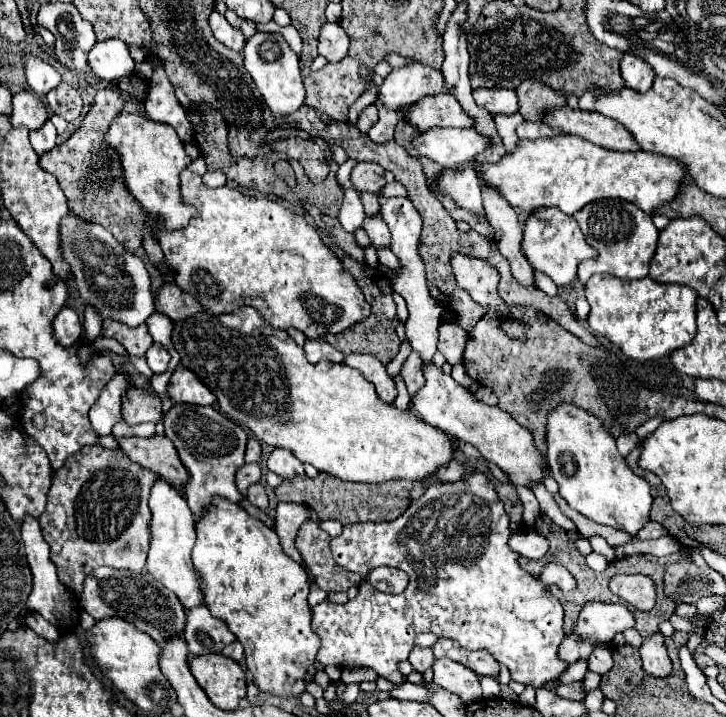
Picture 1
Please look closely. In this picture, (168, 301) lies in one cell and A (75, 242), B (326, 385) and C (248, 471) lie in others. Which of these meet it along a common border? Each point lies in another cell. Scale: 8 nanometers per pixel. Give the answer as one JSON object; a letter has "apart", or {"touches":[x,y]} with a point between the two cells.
{"A":{"touches":[153,303]},"B":{"touches":[188,316]},"C":"apart"}

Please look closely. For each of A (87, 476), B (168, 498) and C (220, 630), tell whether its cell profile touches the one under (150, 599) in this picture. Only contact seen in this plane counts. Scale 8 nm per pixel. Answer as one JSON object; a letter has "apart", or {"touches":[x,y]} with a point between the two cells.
{"A":{"touches":[107,566]},"B":{"touches":[166,588]},"C":{"touches":[185,624]}}

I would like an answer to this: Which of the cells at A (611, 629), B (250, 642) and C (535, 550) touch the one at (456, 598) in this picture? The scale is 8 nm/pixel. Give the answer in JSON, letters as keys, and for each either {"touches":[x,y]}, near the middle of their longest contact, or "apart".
{"A":{"touches":[559,655]},"B":{"touches":[315,633]},"C":{"touches":[511,548]}}

